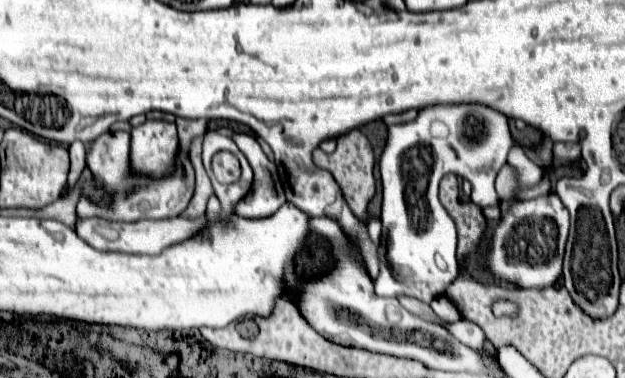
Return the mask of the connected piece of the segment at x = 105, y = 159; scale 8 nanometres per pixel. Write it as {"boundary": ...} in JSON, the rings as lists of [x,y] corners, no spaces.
{"boundary":[[[127,131],[103,133],[93,141],[93,149],[87,153],[87,165],[93,171],[93,179],[103,187],[107,195],[107,205],[95,203],[93,197],[81,197],[77,203],[77,219],[109,219],[109,221],[139,221],[139,219],[169,219],[179,217],[195,191],[195,171],[187,153],[179,151],[173,163],[173,171],[161,179],[151,179],[149,175],[135,173],[131,167],[131,135]]]}

